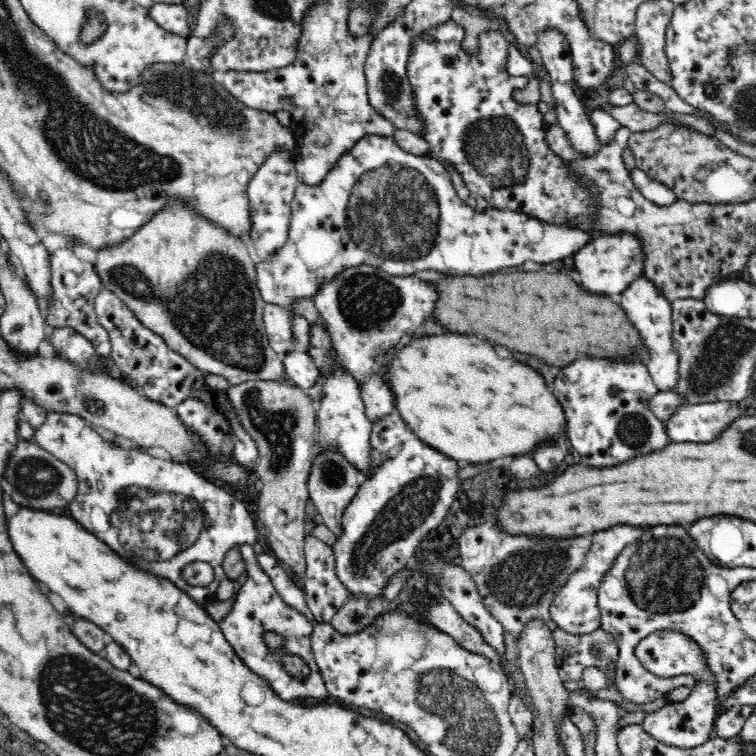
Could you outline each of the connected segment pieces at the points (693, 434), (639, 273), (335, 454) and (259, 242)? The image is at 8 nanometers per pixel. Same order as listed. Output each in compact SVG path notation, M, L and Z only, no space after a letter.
M738 402L690 403L681 406L665 425L672 443L709 443L742 416Z
M631 232L597 233L574 257L576 279L588 292L612 296L622 294L637 278L644 277L645 252L641 238Z
M324 448L316 450L316 454L311 460L310 474L307 480L309 498L316 505L319 512L320 522L324 523L334 535L340 535L342 527L342 511L352 500L352 496L358 492L362 472L358 470L351 462L348 462L344 455L337 448Z
M274 151L249 182L247 189L252 226L248 237L258 256L268 258L272 252L276 252L276 248L280 248L286 242L290 226L290 207L297 184L298 177L292 161L292 152L288 151Z

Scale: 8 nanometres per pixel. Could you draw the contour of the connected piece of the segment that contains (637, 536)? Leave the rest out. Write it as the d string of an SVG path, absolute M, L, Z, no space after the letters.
M627 524L616 525L605 531L598 531L592 535L592 548L586 556L584 568L580 568L576 574L570 576L568 584L564 585L554 598L550 608L552 620L564 632L573 635L590 634L601 626L601 615L598 607L598 589L602 578L615 564L616 558L623 552L623 549L630 544L641 541L642 528Z

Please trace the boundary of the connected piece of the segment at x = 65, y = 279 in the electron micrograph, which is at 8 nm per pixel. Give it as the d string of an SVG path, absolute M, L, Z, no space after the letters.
M60 247L48 254L48 263L50 263L50 296L46 298L48 304L44 315L48 328L70 327L92 343L98 356L109 356L111 354L109 332L98 322L94 308L95 298L103 288L98 273L94 271L94 265L78 258L67 247Z

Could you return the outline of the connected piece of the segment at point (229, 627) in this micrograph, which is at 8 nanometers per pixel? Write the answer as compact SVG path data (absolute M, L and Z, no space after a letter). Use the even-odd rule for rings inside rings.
M244 544L236 548L245 563L248 580L234 596L230 613L218 623L222 634L244 665L257 676L264 678L282 700L323 702L329 694L311 649L312 622L282 601L270 578L260 569L252 546ZM266 633L282 636L278 652L271 652L265 641ZM286 655L298 656L308 665L310 673L304 678L304 684L301 681L294 681L292 675L283 667L283 658Z

